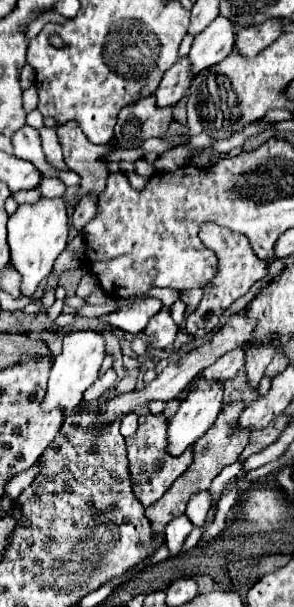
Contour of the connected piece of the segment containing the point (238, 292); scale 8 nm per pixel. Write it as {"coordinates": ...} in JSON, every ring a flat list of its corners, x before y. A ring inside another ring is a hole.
{"coordinates":[[202,224,200,228,200,240,212,248,218,256,218,268,216,268,216,276,214,280,210,280,210,284,206,284,202,290,204,290,204,296,198,304,198,308,186,318,186,332,194,338,204,338,208,336,220,322,220,316,222,312,236,300,240,298,242,294,246,294,250,290,250,286,264,278,266,276,266,268,268,264,264,260,260,260,252,248,250,248,250,242,246,236,242,234,236,234,236,232,230,232,228,228,222,228,218,224]]}

